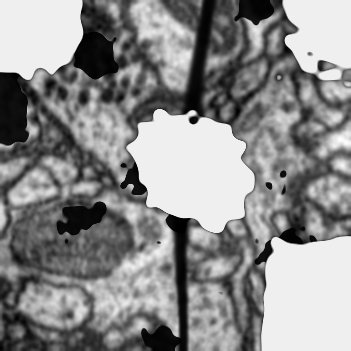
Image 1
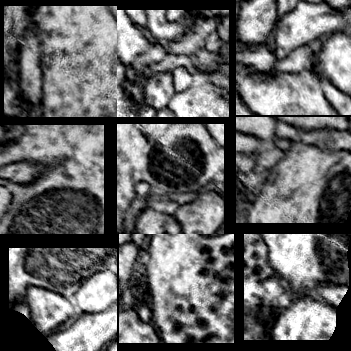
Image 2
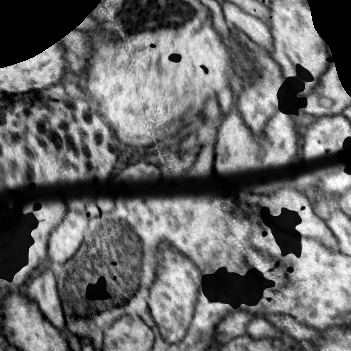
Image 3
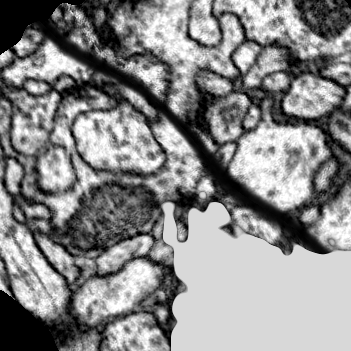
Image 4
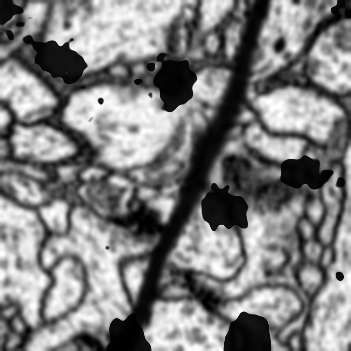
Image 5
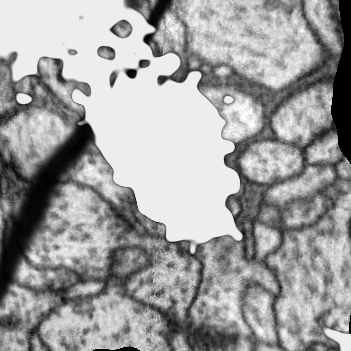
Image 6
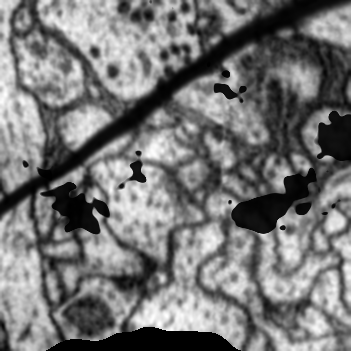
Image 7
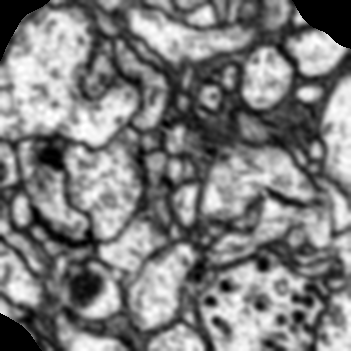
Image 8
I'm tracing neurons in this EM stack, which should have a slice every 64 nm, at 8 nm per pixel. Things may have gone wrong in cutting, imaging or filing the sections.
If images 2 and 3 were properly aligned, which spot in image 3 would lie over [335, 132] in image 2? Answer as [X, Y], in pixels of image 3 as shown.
[227, 36]

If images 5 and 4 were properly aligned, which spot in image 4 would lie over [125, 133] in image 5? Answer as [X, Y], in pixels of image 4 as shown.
[269, 165]

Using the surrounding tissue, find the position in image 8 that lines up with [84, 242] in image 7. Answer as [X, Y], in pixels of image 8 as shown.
[37, 211]

